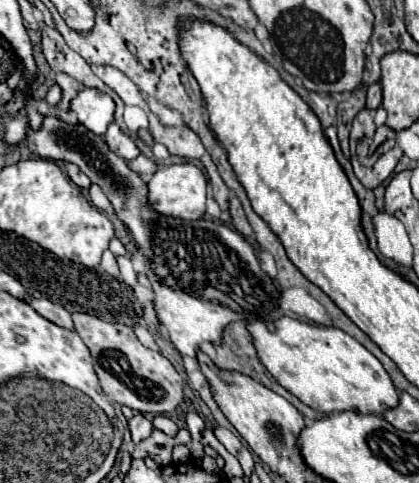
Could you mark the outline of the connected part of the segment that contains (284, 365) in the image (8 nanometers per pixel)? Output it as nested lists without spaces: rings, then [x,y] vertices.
[[[279,317],[273,321],[273,329],[265,321],[247,323],[247,331],[253,337],[257,359],[271,373],[271,377],[301,403],[323,411],[361,411],[361,415],[383,413],[383,407],[391,409],[399,401],[387,371],[357,339],[345,331],[329,325],[315,325],[291,317]]]

